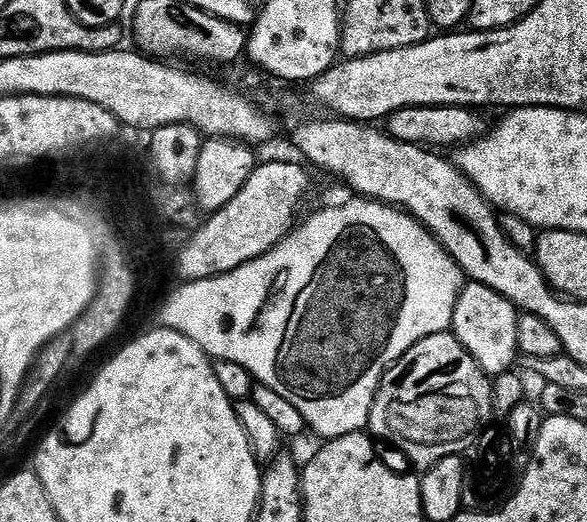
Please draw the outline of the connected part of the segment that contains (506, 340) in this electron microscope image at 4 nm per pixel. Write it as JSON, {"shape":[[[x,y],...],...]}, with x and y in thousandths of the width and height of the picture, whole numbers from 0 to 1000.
{"shape":[[[797,540],[784,556],[782,575],[768,609],[772,640],[782,648],[785,661],[807,684],[813,699],[833,722],[850,718],[855,711],[872,709],[871,695],[886,678],[881,661],[881,615],[886,598],[853,561],[833,554],[818,542]]]}

